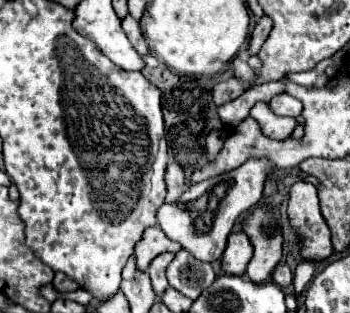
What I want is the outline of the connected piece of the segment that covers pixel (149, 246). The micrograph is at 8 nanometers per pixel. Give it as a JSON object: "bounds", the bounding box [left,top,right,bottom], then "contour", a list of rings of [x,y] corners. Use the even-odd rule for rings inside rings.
{"bounds":[135,227,181,271],"contour":[[[149,227],[145,229],[141,241],[135,245],[135,261],[137,261],[137,269],[145,271],[149,267],[149,263],[165,253],[165,251],[173,251],[177,253],[181,249],[181,245],[177,245],[175,241],[171,241],[169,237],[165,237],[165,233],[161,231],[161,227]]]}

